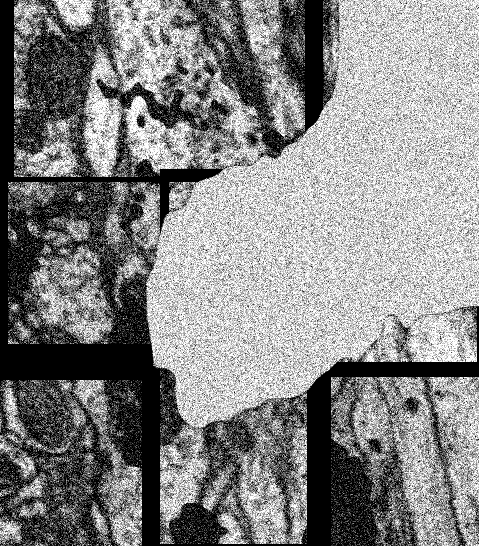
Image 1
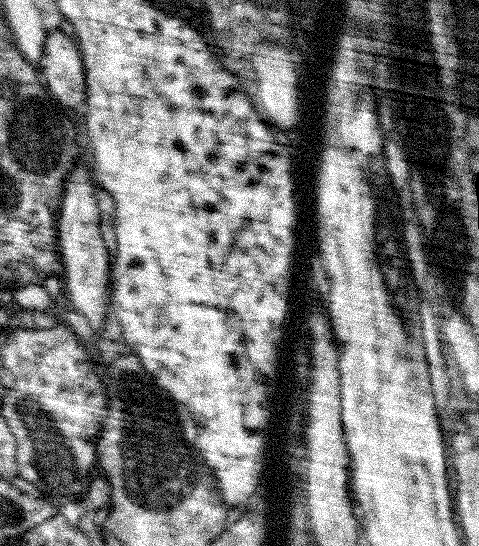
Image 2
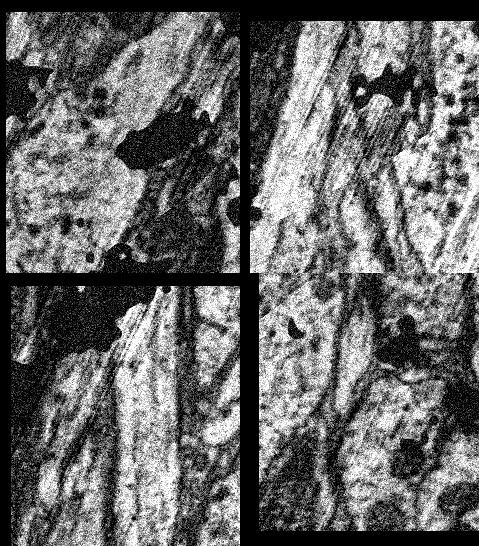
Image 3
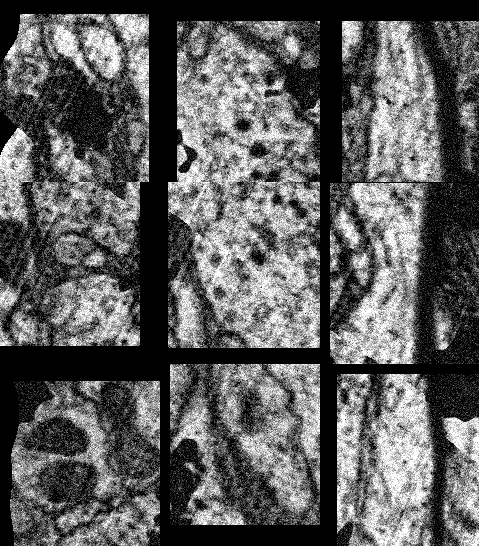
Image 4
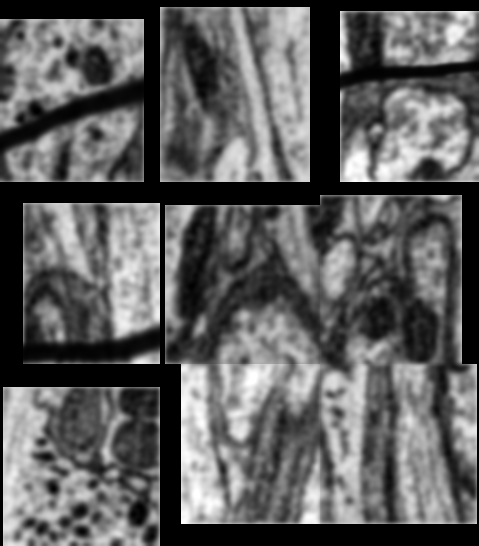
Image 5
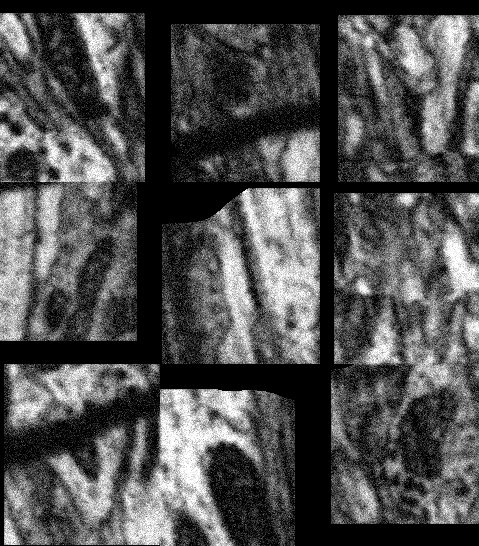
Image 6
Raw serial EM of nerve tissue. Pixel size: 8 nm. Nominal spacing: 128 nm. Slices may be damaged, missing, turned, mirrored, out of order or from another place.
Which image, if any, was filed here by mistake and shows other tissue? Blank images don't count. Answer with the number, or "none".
none

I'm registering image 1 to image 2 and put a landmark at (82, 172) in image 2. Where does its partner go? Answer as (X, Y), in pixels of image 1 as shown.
(98, 111)

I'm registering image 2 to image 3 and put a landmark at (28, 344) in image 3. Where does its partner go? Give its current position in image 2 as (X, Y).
(429, 50)

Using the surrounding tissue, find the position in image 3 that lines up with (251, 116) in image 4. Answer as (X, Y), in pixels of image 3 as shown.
(42, 206)

